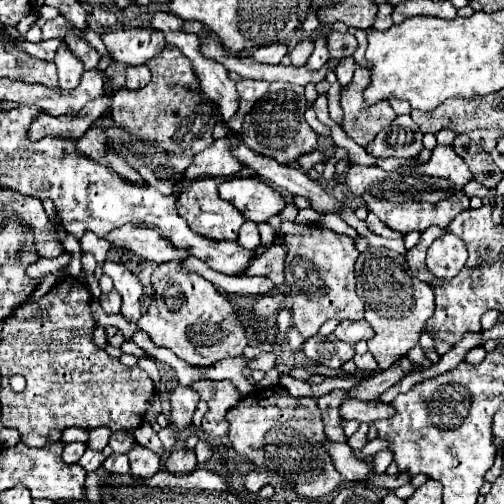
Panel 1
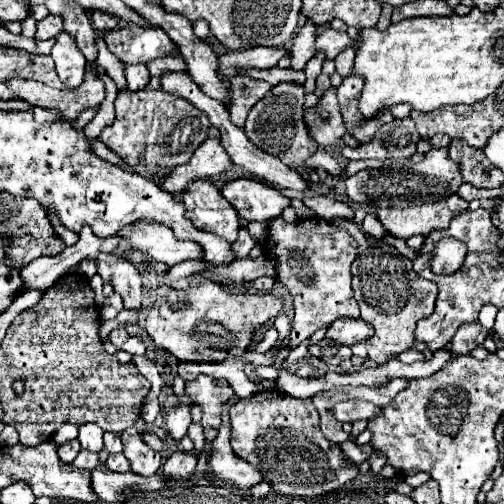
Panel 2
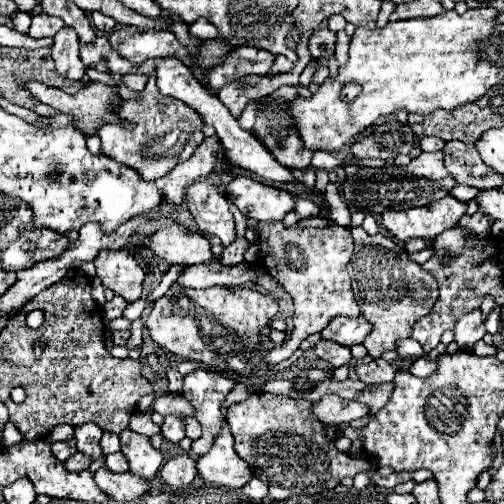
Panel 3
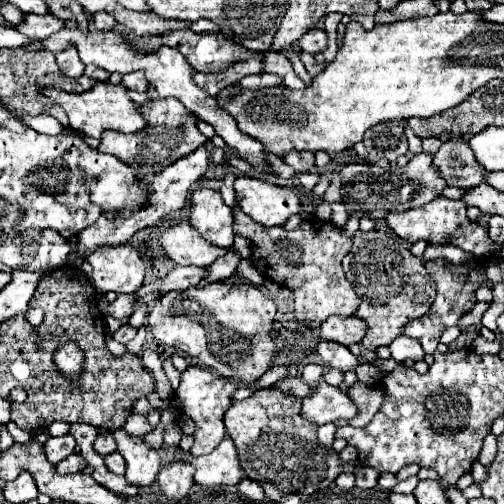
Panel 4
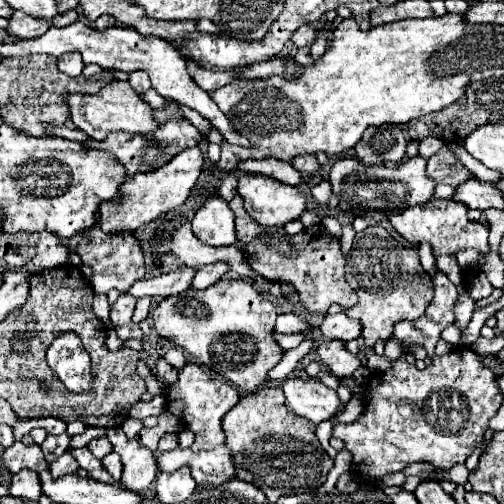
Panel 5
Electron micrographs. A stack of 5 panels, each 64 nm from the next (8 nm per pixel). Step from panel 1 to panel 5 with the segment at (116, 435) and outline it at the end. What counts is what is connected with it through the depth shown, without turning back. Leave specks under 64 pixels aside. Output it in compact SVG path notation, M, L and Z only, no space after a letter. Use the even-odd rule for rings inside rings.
M94 438L94 440L90 440L90 442L86 444L86 448L88 448L96 458L104 458L104 456L112 450L112 446L108 444L106 438Z

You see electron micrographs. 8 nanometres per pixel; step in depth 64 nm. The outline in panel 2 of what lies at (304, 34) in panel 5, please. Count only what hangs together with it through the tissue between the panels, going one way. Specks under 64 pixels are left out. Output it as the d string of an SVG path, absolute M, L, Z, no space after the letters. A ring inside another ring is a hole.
M326 28L322 30L322 34L316 36L316 52L322 50L328 60L334 60L344 46L352 46L352 44L354 42L348 38L346 32L336 32L332 28Z

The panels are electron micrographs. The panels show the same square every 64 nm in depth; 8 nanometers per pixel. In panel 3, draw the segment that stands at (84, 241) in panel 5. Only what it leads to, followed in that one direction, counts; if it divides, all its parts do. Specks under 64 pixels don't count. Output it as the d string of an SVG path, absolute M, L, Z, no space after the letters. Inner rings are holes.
M102 250L96 256L94 266L104 288L126 298L128 302L134 302L142 296L144 270L128 250Z

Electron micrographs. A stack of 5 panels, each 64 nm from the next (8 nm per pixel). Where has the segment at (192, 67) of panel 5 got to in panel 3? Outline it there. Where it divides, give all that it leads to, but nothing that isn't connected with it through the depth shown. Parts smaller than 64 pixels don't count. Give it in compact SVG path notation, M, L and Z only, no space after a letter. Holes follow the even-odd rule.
M242 46L240 50L232 50L228 54L228 60L224 60L224 64L220 64L220 68L214 68L212 72L208 72L202 86L208 88L208 92L218 94L224 84L234 82L242 76L268 74L272 60L274 60L274 54L270 54L270 52Z

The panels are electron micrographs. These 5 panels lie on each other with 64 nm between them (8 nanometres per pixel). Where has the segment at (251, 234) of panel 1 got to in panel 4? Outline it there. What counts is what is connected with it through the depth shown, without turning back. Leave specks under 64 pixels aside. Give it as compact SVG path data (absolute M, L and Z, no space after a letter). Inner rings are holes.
M230 248L228 256L222 256L220 260L216 260L214 264L208 266L208 274L200 280L200 288L204 288L206 284L212 284L212 282L218 282L218 280L224 280L224 278L230 278L236 270L236 264L238 264L238 254L234 252L234 248Z

